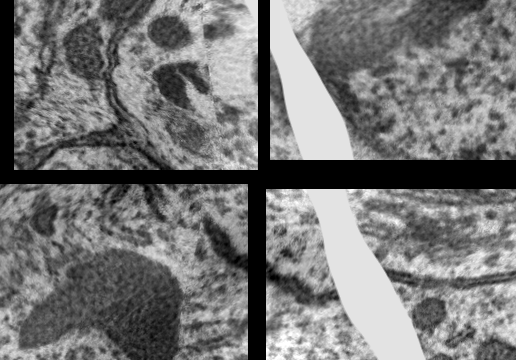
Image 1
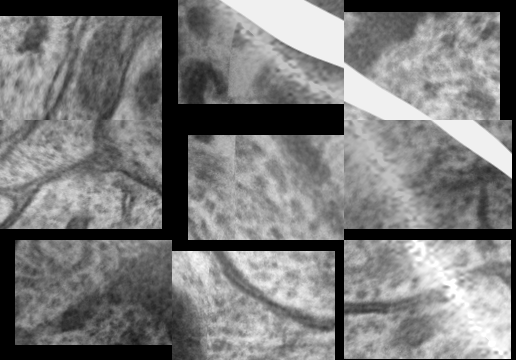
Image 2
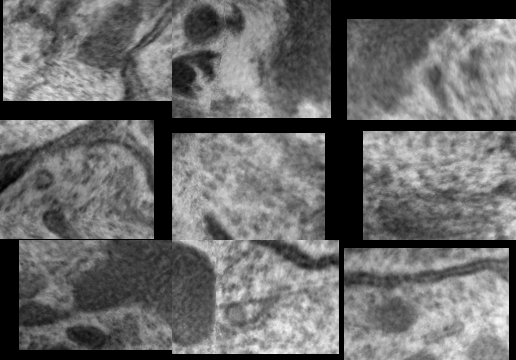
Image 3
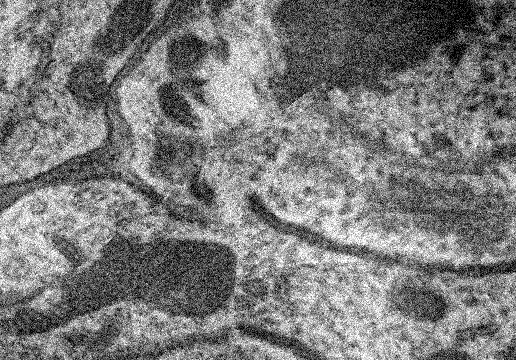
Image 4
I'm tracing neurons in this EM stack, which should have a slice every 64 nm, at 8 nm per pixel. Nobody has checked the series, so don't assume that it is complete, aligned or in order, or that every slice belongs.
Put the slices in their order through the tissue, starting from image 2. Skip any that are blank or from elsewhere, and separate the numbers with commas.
2, 1, 3, 4

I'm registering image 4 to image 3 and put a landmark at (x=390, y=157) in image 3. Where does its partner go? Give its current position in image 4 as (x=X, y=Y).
(x=384, y=118)

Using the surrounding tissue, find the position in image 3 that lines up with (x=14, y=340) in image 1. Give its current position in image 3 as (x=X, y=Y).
(x=73, y=300)

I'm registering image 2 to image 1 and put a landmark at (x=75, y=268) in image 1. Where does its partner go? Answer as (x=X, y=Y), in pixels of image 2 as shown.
(x=127, y=259)

